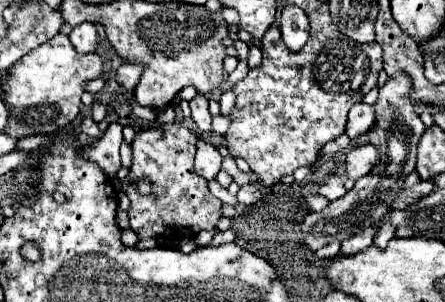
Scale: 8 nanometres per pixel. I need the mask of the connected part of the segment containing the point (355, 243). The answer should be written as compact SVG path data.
M372 224L370 230L364 230L364 234L354 234L352 238L344 240L342 248L340 248L340 254L342 256L354 256L354 254L366 250L368 246L372 246L372 242L374 242L374 226L376 224Z

